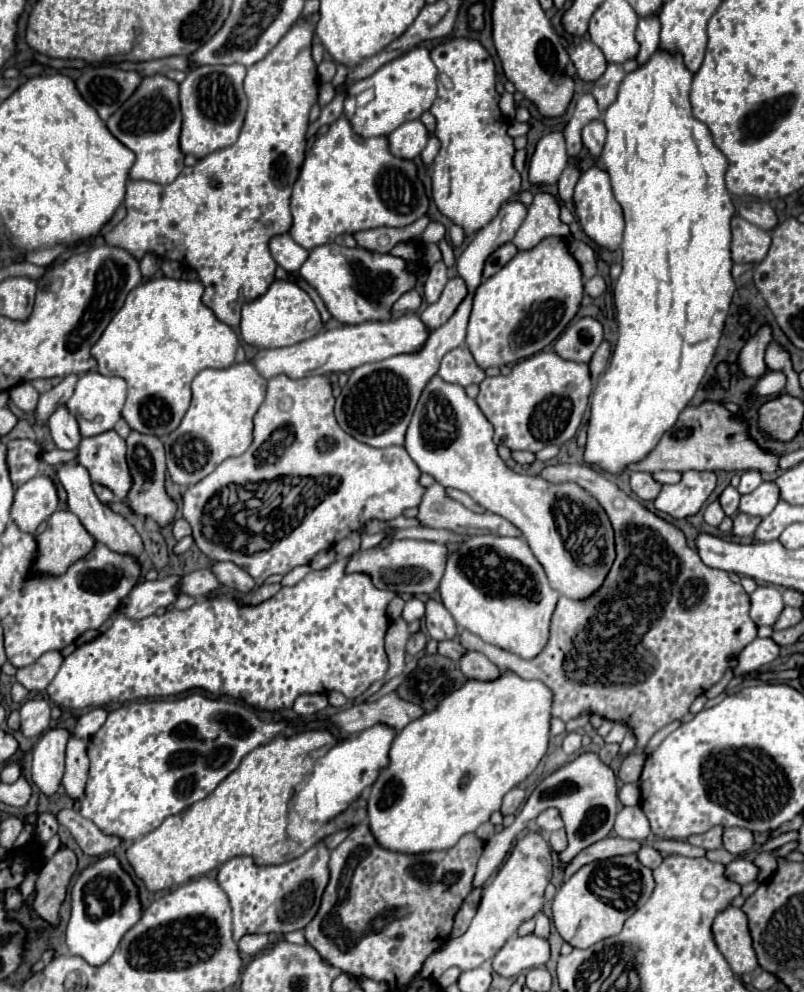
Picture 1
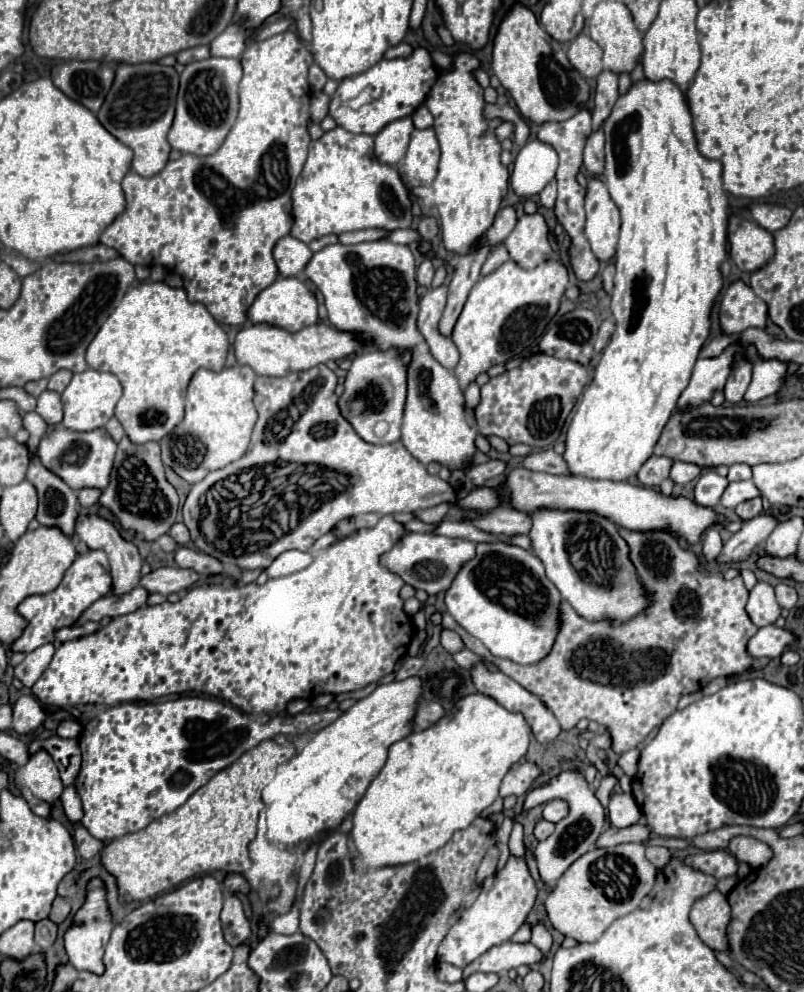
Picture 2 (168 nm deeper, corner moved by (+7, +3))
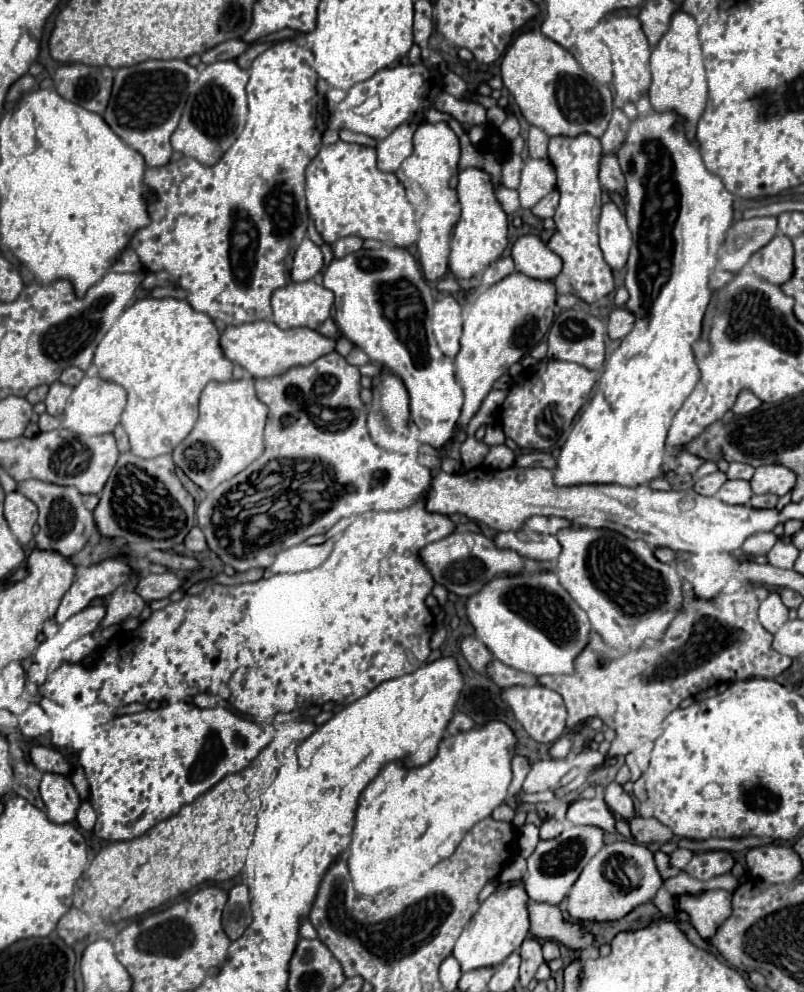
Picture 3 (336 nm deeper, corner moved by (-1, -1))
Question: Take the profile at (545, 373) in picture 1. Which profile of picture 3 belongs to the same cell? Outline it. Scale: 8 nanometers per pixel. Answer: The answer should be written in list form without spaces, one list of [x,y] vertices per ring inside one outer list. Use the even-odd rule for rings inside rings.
[[[549,360],[545,368],[531,374],[529,384],[511,386],[501,406],[501,426],[505,436],[513,438],[525,450],[551,450],[559,436],[571,428],[577,412],[587,402],[595,386],[595,374],[573,362]]]

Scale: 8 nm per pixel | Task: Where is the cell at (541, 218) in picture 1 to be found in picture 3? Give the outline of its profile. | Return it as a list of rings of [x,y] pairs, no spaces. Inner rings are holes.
[[[529,234],[521,236],[511,250],[515,270],[535,278],[535,280],[553,280],[561,272],[561,260],[555,256],[541,238]]]

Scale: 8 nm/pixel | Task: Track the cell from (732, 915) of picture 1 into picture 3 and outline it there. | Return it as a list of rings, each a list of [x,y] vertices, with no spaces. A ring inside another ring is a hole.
[[[707,890],[701,896],[684,894],[676,899],[676,909],[687,912],[701,938],[711,938],[717,928],[731,916],[731,892]]]

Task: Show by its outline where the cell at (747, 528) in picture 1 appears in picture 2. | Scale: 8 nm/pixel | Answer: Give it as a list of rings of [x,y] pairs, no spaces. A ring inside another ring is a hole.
[[[753,498],[753,500],[747,500],[747,502],[743,502],[743,504],[739,504],[737,508],[735,508],[735,512],[737,512],[737,516],[743,520],[743,522],[747,522],[747,520],[751,520],[751,518],[755,518],[757,514],[761,514],[761,498]]]

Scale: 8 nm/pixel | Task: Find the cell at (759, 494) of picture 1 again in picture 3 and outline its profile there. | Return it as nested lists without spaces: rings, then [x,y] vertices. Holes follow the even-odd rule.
[[[727,480],[715,496],[727,504],[749,504],[753,492],[747,480]]]

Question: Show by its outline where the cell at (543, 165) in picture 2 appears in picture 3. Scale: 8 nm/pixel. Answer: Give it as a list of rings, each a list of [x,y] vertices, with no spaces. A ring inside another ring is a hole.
[[[527,160],[521,172],[521,184],[519,184],[519,200],[521,208],[533,208],[543,196],[555,190],[555,170],[551,162],[545,160]]]

